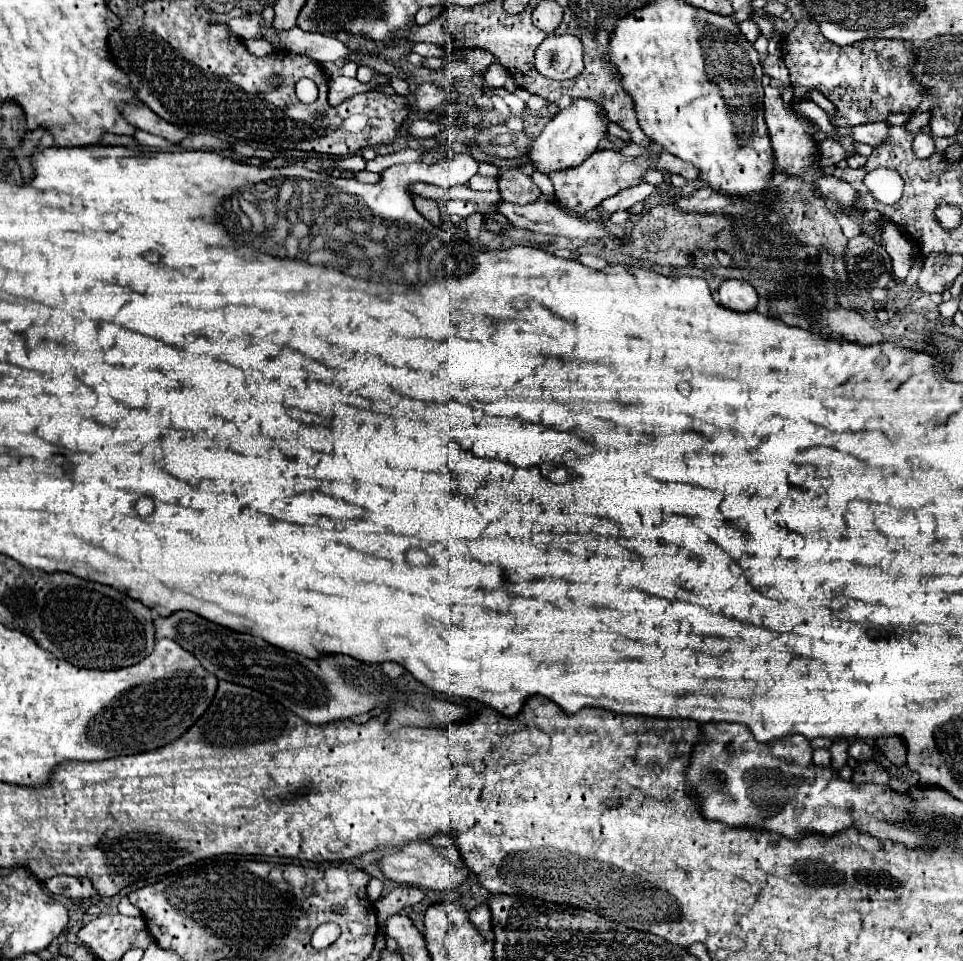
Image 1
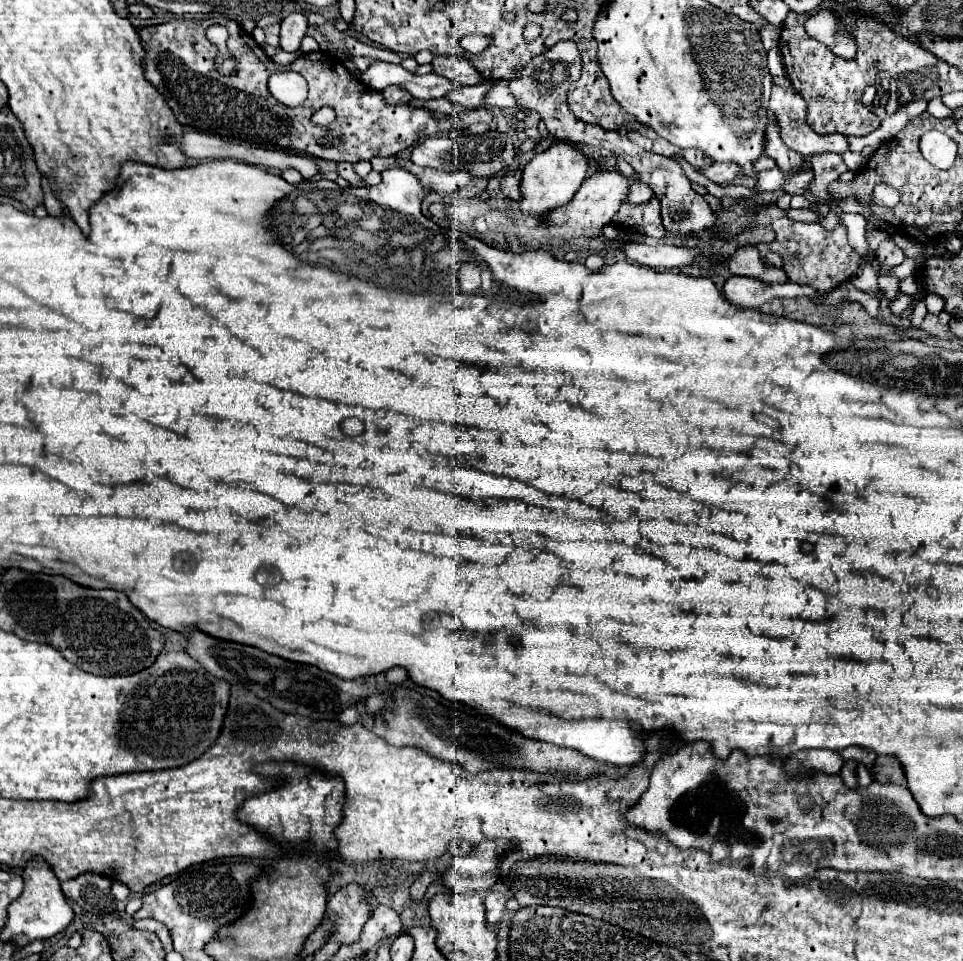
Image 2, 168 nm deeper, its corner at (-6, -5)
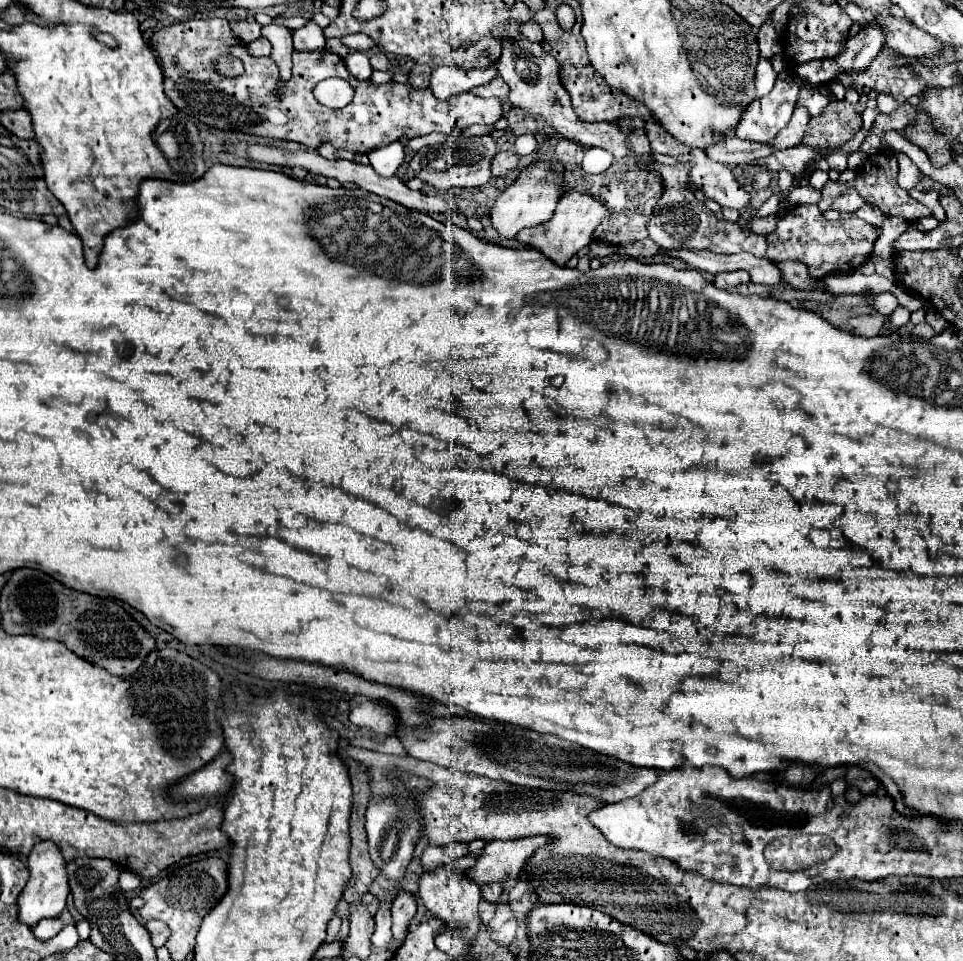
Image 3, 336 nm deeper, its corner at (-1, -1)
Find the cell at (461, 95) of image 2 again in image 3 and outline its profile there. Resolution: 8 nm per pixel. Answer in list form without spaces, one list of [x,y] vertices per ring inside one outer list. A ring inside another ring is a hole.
[[[497,75],[493,81],[489,81],[485,85],[479,85],[479,87],[473,87],[471,93],[477,95],[477,97],[501,97],[503,99],[503,97],[507,97],[509,89],[503,83],[503,79],[499,79],[499,75]]]

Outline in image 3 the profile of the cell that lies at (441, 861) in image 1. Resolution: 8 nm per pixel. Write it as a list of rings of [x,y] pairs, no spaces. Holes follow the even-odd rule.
[[[545,835],[509,839],[509,841],[489,841],[483,853],[477,857],[475,867],[467,869],[465,875],[477,885],[517,879],[525,861],[551,839]]]

